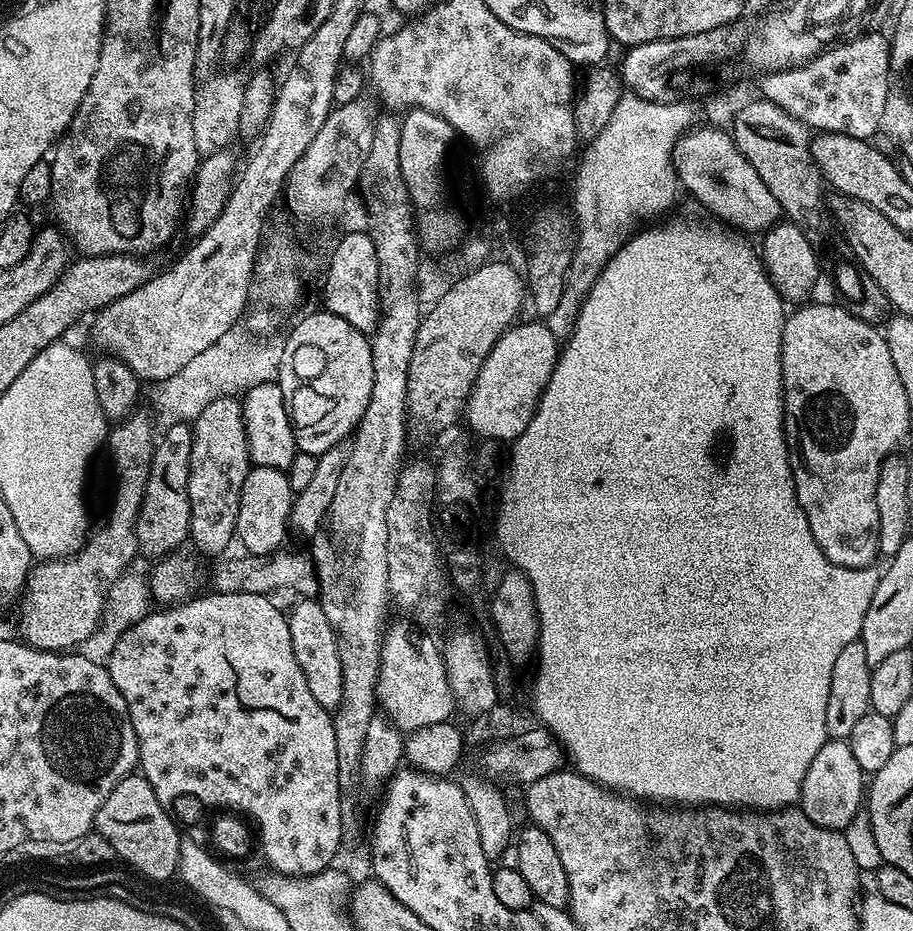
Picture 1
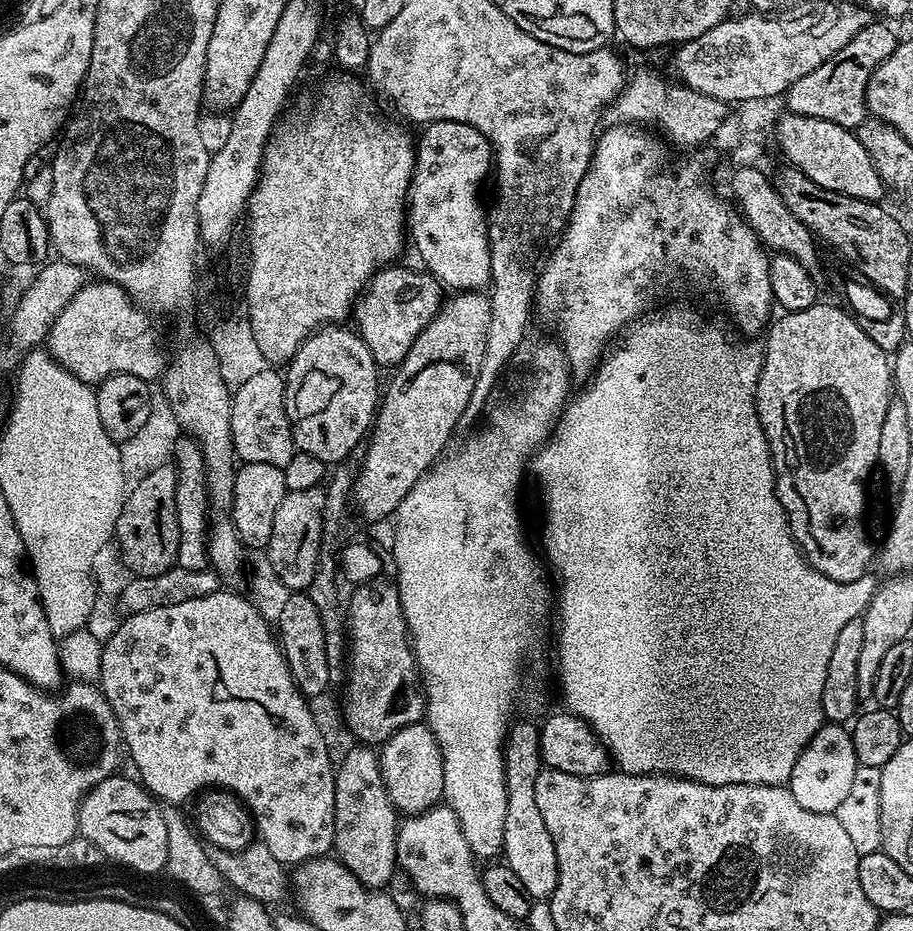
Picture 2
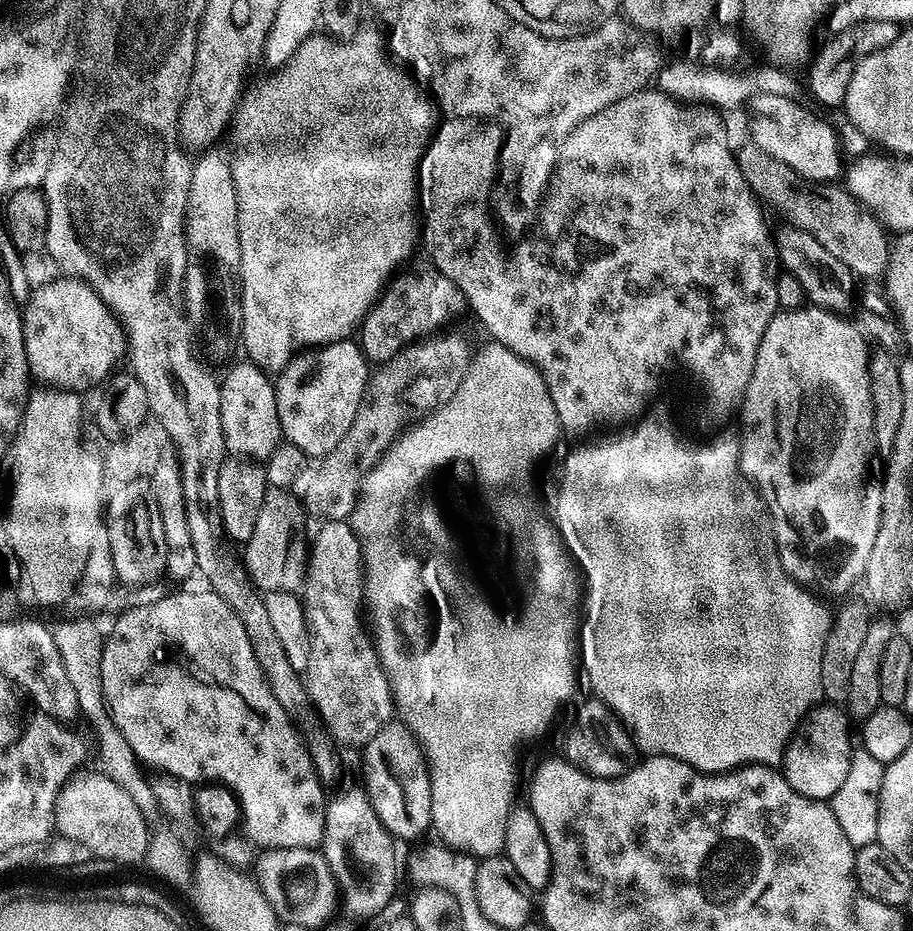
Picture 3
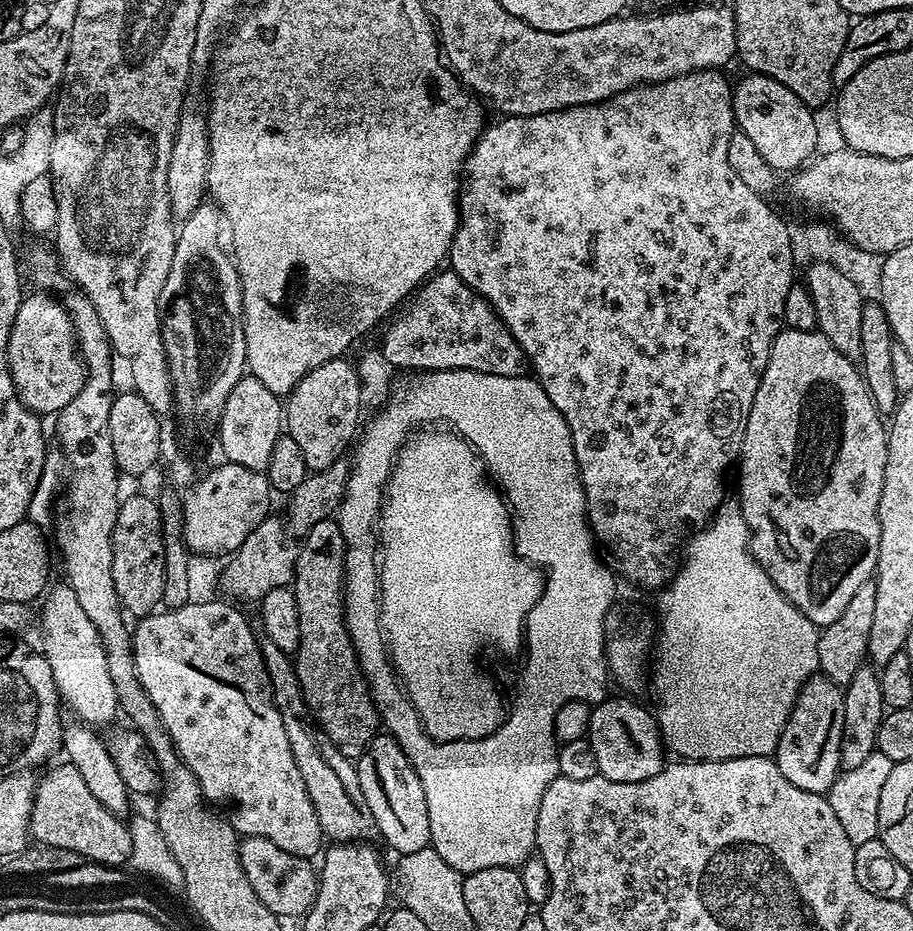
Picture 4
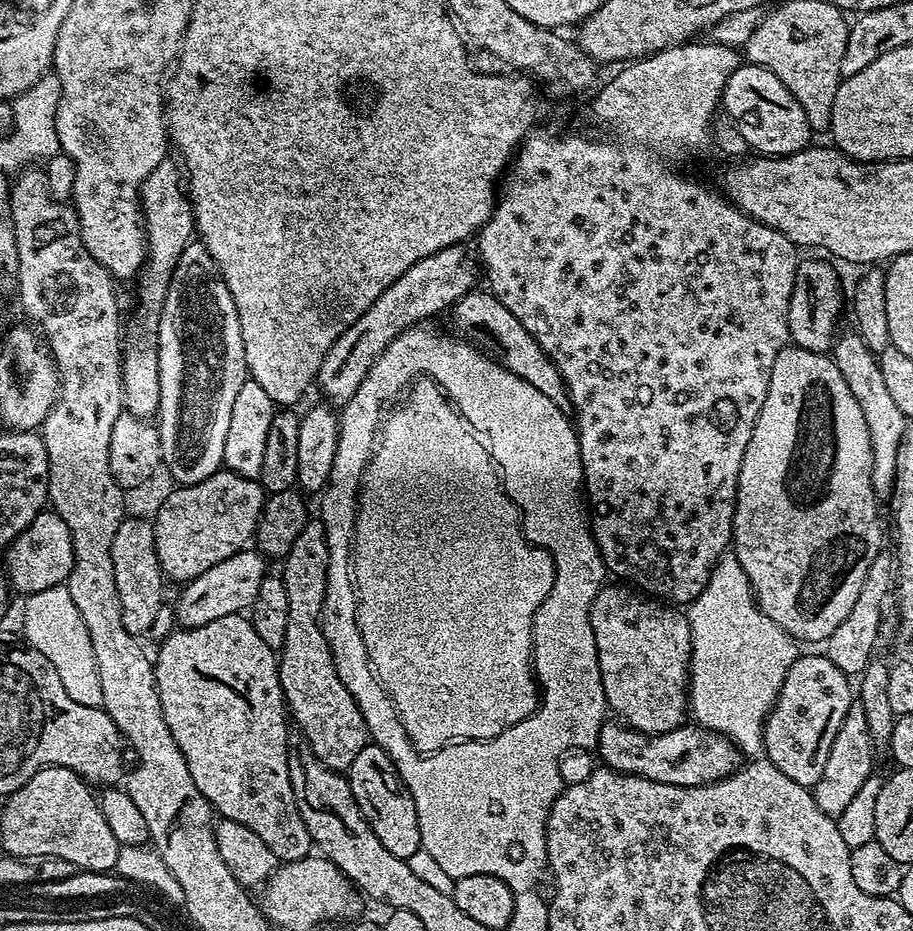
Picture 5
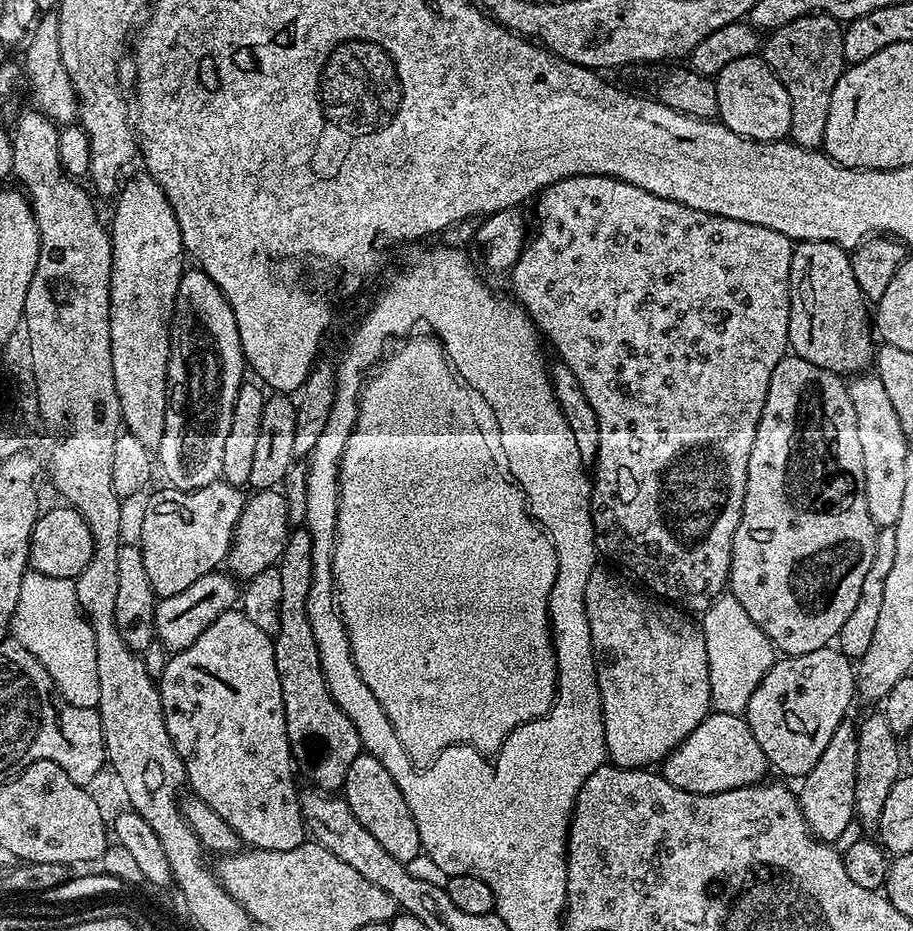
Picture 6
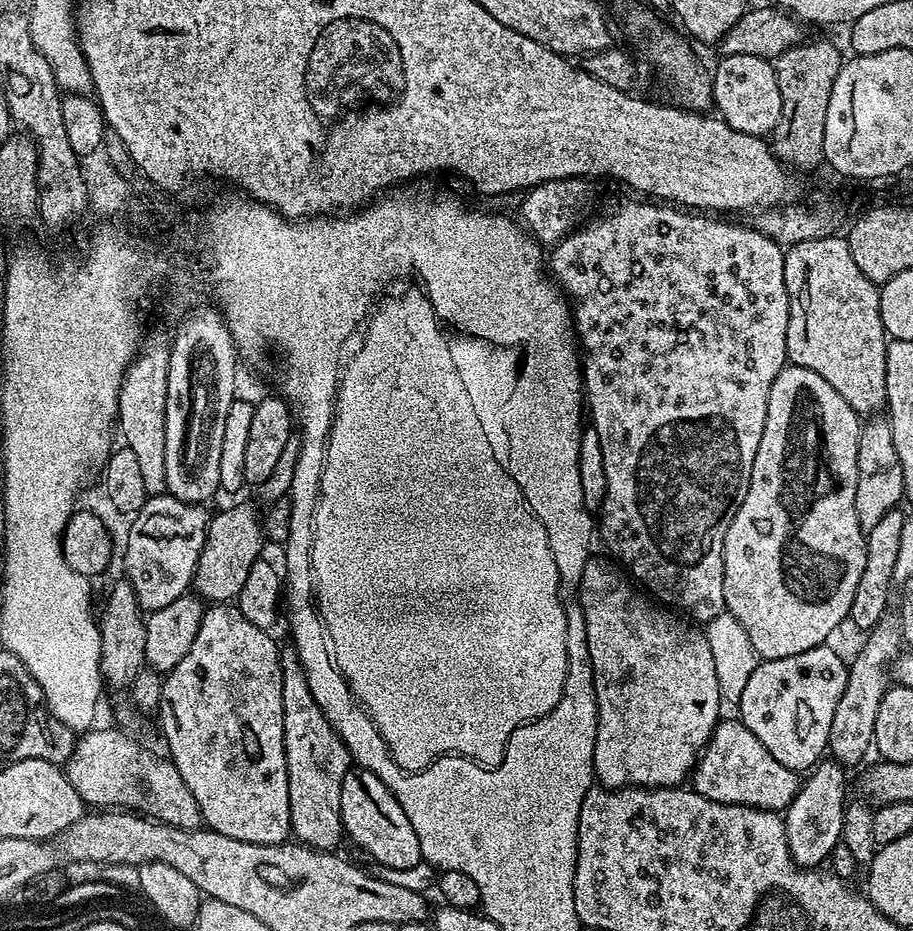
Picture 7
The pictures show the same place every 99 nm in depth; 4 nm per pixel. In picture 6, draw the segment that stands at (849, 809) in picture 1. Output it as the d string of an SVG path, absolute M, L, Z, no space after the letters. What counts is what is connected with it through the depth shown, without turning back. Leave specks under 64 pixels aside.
M839 647L819 648L810 654L777 659L750 694L746 719L769 765L784 776L803 778L822 758L830 734L849 715L848 707L856 695L853 661Z

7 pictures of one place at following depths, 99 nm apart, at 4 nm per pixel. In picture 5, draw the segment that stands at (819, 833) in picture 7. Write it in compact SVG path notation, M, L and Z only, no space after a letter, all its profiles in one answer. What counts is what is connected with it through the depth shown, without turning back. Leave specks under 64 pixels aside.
M853 702L848 708L846 718L842 718L842 726L838 726L838 734L834 734L834 742L830 745L830 755L826 757L826 766L822 770L822 778L818 778L814 795L818 806L826 815L837 818L854 799L859 787L874 774L872 768L872 752L874 745L870 726L866 723L864 705Z

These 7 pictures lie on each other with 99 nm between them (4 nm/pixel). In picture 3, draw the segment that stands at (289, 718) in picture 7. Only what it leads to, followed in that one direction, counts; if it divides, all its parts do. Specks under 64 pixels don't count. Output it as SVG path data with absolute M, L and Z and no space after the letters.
M329 520L319 525L321 528L315 529L314 535L310 540L308 550L308 569L304 572L304 583L302 585L302 599L304 601L304 613L306 614L306 622L308 623L308 633L310 634L310 662L308 669L303 672L304 683L308 685L308 696L312 700L313 706L316 708L316 713L320 715L324 721L324 727L332 735L333 740L337 745L344 746L349 744L350 747L356 750L363 749L364 745L370 742L370 738L374 738L374 734L378 734L378 730L385 728L387 724L393 723L394 720L394 705L392 703L392 691L388 685L388 679L384 673L384 668L380 665L380 659L376 653L376 646L372 642L369 629L360 621L360 612L362 616L362 605L364 599L364 560L360 556L360 543L356 537L356 532L352 529L351 523L348 520Z

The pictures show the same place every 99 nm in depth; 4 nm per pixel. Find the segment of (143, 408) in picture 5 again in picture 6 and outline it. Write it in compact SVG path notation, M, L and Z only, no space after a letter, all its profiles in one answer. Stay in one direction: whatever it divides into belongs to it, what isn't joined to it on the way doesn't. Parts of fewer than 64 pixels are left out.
M147 174L132 176L128 181L119 185L115 193L116 209L112 212L112 224L110 220L110 235L112 238L112 277L110 278L110 298L108 299L108 321L110 322L110 346L112 347L112 365L114 366L114 378L118 390L118 402L120 403L120 418L127 435L138 438L142 446L149 450L159 449L162 442L162 434L166 430L166 410L168 409L168 360L172 357L172 311L176 305L176 295L180 280L186 271L186 253L182 234L178 230L178 218L174 218L174 210L158 182Z

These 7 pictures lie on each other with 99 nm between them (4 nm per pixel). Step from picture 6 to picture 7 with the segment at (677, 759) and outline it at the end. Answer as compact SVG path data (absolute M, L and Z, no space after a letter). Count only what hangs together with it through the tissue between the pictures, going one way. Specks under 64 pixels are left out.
M724 718L717 723L690 777L691 787L714 802L779 813L792 805L801 783L801 773L782 766L782 762L778 762L778 758L774 758L774 754L770 754L738 718Z

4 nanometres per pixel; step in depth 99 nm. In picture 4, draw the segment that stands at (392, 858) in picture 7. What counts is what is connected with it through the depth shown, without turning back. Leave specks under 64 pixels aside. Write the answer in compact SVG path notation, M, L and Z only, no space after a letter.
M387 734L377 735L355 761L355 766L358 786L362 786L362 798L366 798L366 806L370 806L378 836L400 856L429 847L432 835L426 794L422 794L422 782L396 739Z

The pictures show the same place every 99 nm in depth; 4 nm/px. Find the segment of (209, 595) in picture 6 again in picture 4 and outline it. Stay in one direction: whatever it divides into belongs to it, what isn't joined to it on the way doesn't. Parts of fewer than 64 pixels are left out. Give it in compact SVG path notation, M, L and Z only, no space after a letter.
M276 514L269 515L259 526L252 531L250 538L242 542L242 546L231 557L232 560L224 568L220 576L220 584L237 601L252 600L258 602L270 590L278 590L291 585L292 575L296 572L296 554L298 551L297 541L290 531L287 523L280 520Z

